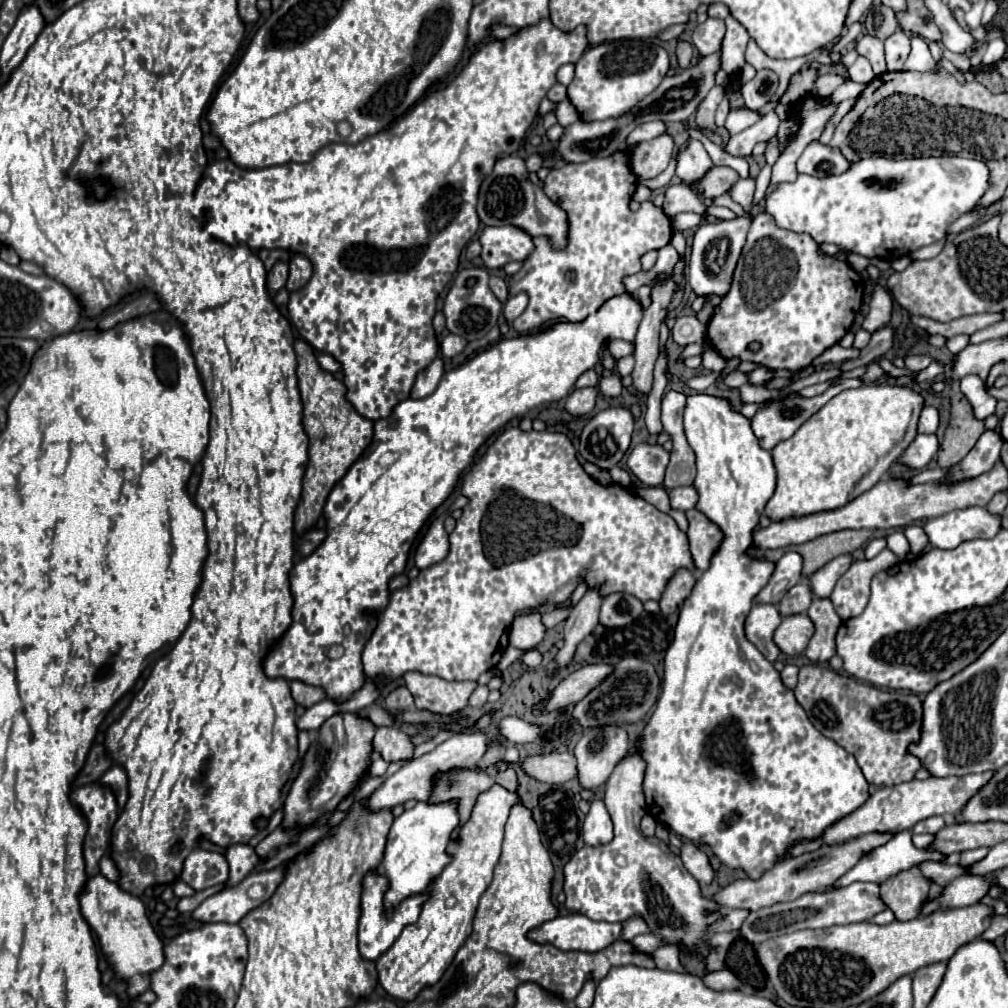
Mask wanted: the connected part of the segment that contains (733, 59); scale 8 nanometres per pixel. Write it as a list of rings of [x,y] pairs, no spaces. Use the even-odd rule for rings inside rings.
[[[731,15],[725,19],[725,25],[725,39],[723,39],[723,47],[721,47],[723,49],[721,67],[731,75],[731,81],[733,81],[733,84],[726,88],[726,97],[729,101],[735,101],[741,95],[743,85],[741,71],[745,65],[745,47],[749,41],[749,33]],[[733,77],[737,77],[737,79],[733,79]],[[733,87],[737,87],[737,89],[733,89]]]

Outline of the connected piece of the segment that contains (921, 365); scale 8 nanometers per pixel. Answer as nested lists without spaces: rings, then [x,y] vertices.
[[[929,353],[911,355],[911,357],[905,359],[905,367],[911,369],[911,371],[923,371],[923,369],[927,369],[931,363],[933,363],[933,357],[931,357]]]

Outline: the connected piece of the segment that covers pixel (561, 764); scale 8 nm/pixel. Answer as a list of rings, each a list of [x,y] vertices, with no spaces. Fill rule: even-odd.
[[[549,753],[549,755],[531,755],[517,763],[517,767],[527,773],[531,779],[541,783],[565,783],[577,777],[575,759],[571,753]]]

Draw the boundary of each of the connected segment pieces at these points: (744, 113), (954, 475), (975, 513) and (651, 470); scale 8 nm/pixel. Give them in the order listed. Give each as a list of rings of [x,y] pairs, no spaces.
[[[737,107],[737,109],[731,109],[729,112],[729,117],[727,117],[727,121],[725,121],[725,127],[727,127],[727,131],[729,131],[731,135],[735,135],[735,133],[747,129],[749,125],[757,123],[759,119],[761,119],[759,113],[751,113],[751,111],[745,109],[745,107]]]
[[[985,431],[981,439],[977,441],[977,445],[973,447],[973,451],[969,451],[969,455],[961,463],[949,469],[951,475],[947,477],[947,481],[969,479],[969,477],[977,477],[979,473],[989,471],[989,467],[993,467],[993,463],[999,459],[1001,445],[1003,445],[1003,439],[997,433]]]
[[[975,505],[927,519],[923,529],[929,535],[929,543],[933,543],[933,547],[953,549],[967,539],[995,537],[1001,531],[1001,517],[989,513],[985,507]]]
[[[639,443],[627,461],[629,471],[647,487],[663,485],[665,467],[669,463],[669,453],[659,445]]]

